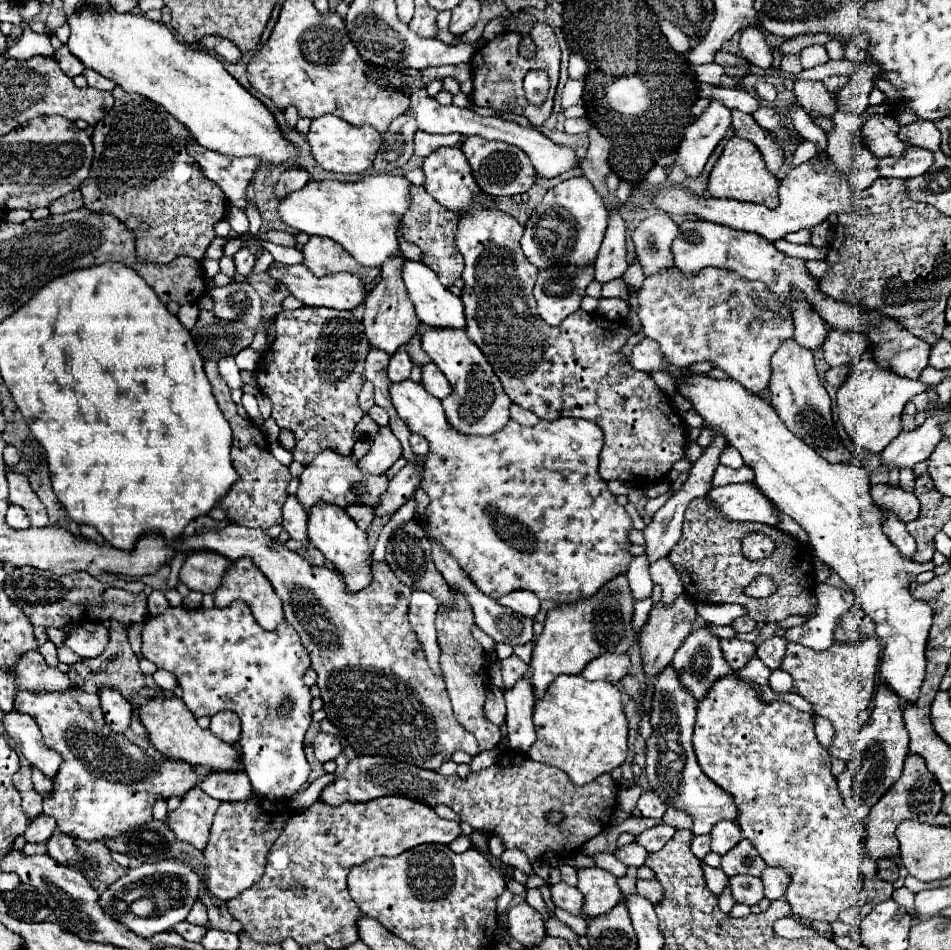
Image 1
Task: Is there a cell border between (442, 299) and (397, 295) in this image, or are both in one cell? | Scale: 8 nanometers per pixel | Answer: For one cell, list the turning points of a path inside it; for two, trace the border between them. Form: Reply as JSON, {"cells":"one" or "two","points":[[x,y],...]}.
{"cells":"two","points":[[401,259],[402,279],[405,288],[408,290],[409,298],[411,298],[414,304],[416,315],[420,318],[423,326]]}

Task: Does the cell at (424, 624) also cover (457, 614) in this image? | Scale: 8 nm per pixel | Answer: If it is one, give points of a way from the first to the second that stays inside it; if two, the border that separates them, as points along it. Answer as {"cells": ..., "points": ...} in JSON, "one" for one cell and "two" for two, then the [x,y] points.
{"cells":"two","points":[[440,605],[439,612],[437,612],[435,618],[435,628],[437,629],[438,643],[442,650],[440,667],[442,668],[443,677]]}

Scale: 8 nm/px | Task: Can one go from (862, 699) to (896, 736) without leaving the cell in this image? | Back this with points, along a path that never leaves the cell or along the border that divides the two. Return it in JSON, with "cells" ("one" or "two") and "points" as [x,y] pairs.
{"cells":"two","points":[[853,748],[857,734],[860,732],[860,729],[863,729],[863,726],[870,718],[873,709],[873,696],[879,681]]}

